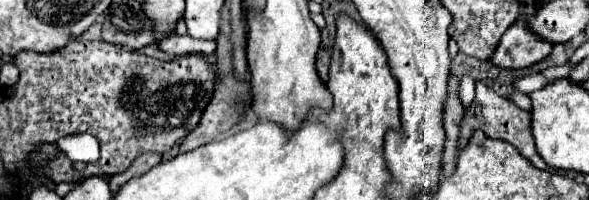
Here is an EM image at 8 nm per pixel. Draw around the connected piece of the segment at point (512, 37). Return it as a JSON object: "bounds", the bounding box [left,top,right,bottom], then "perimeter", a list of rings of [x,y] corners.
{"bounds":[491,18,553,68],"perimeter":[[[519,18],[501,36],[491,62],[501,68],[527,68],[543,60],[551,52],[551,48],[553,44],[537,38],[533,30],[529,30],[527,20]]]}

